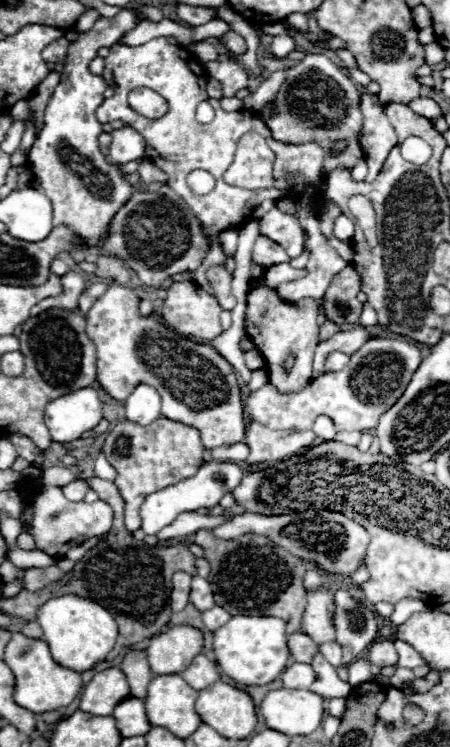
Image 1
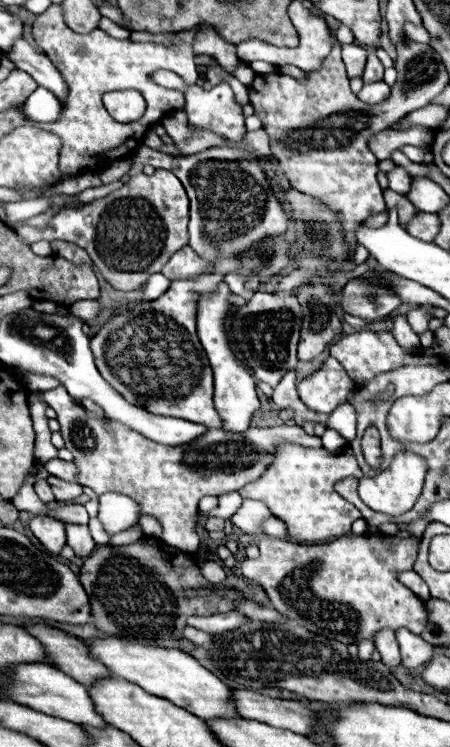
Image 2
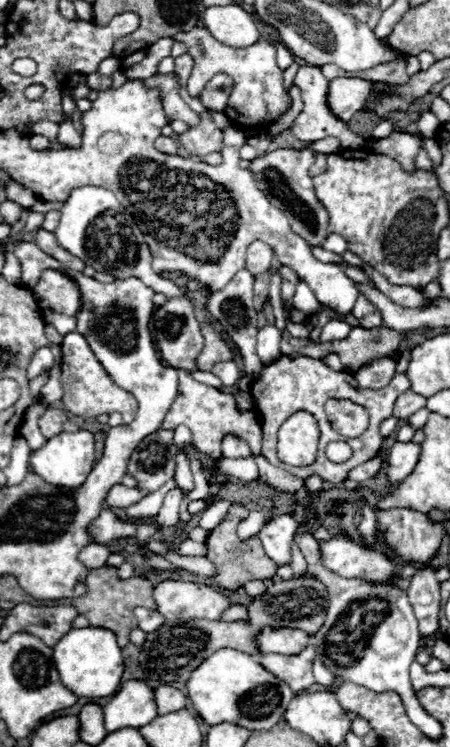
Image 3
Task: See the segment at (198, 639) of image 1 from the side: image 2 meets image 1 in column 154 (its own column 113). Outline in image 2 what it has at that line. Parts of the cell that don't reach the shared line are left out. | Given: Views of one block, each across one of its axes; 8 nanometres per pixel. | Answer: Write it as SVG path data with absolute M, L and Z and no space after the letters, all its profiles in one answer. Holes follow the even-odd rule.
M118 636L90 640L90 642L86 642L86 646L88 646L92 658L96 658L108 670L112 670L112 676L138 684L148 694L166 698L172 704L192 712L194 716L198 716L202 720L240 718L238 714L232 714L232 702L228 702L230 688L226 684L222 684L210 670L206 670L196 658L192 658L190 654L186 654L182 650L138 644L138 642L118 638Z

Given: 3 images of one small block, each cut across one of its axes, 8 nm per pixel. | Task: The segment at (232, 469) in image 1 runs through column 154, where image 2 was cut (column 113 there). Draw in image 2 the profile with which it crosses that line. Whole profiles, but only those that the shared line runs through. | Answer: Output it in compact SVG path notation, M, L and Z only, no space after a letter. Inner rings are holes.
M108 492L100 496L100 510L98 510L98 520L104 524L108 534L118 534L138 522L140 514L140 504L118 492Z

